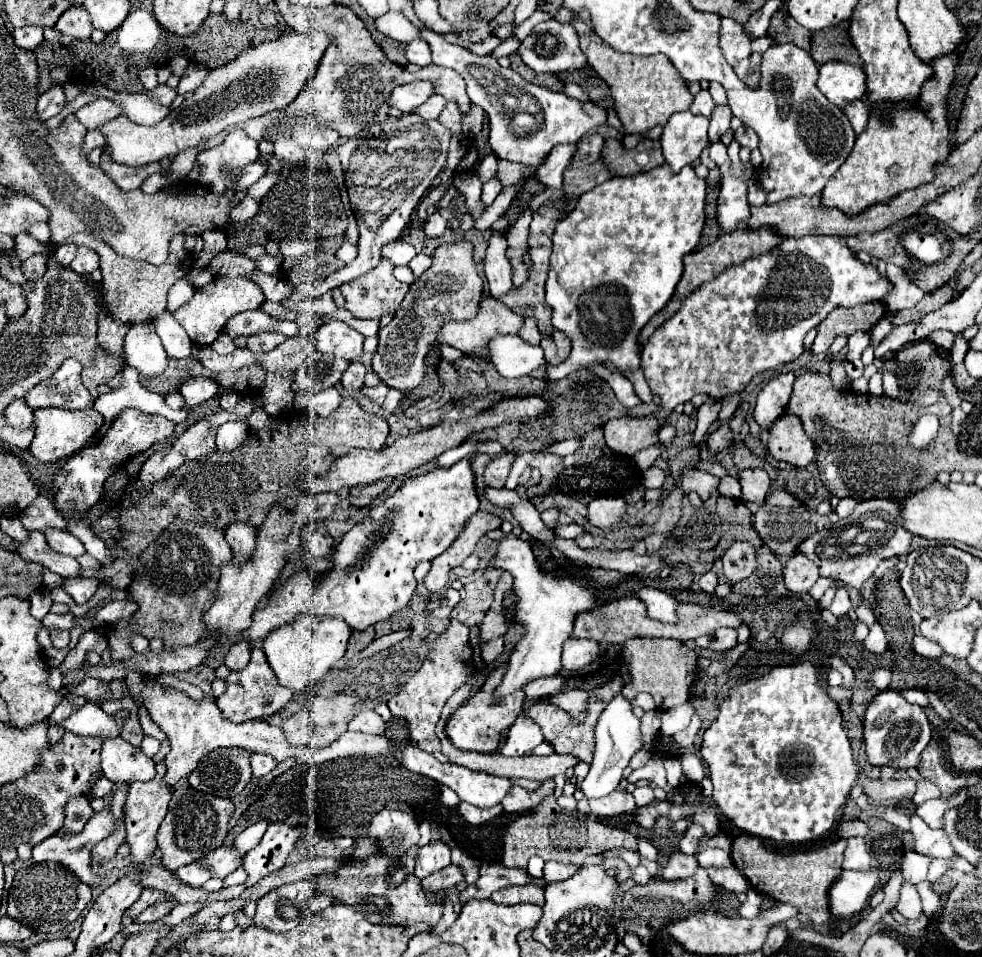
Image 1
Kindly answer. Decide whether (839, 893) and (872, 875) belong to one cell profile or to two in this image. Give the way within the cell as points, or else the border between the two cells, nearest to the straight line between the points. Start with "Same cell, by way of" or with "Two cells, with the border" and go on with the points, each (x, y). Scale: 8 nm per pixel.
Same cell, by way of (855, 890)

